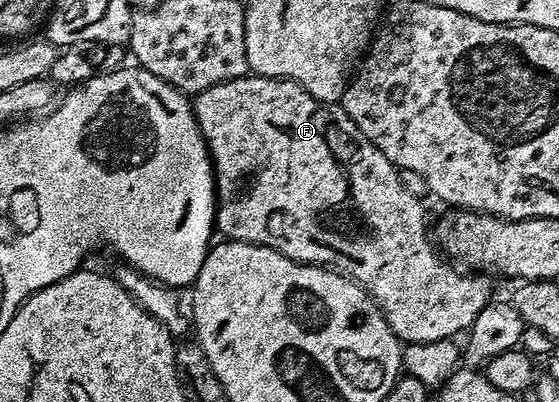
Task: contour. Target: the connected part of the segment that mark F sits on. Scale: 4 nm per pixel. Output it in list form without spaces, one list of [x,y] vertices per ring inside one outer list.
[[[245,76],[222,84],[214,84],[195,95],[192,111],[196,113],[196,122],[200,125],[204,143],[208,145],[208,152],[212,156],[212,168],[216,175],[214,226],[219,233],[220,230],[224,233],[225,239],[274,248],[274,252],[282,252],[282,256],[295,262],[307,262],[339,270],[341,274],[345,274],[347,278],[351,278],[361,286],[380,309],[380,313],[384,315],[396,337],[404,344],[455,339],[458,334],[463,335],[468,327],[474,324],[478,312],[482,312],[484,305],[493,301],[492,286],[484,279],[487,277],[483,273],[465,272],[457,268],[441,253],[437,243],[433,239],[433,243],[428,239],[428,214],[424,211],[423,204],[404,187],[404,182],[400,179],[401,171],[360,131],[358,124],[350,120],[343,105],[322,103],[313,94],[307,94],[297,82],[263,76]]]

